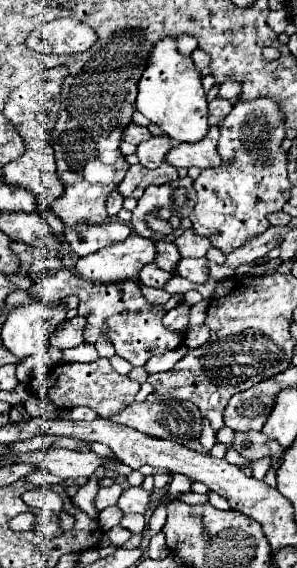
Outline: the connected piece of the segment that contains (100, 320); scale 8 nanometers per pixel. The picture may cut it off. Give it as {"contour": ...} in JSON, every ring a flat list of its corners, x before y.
{"contour":[[62,269,56,271,52,277,36,279,32,289,36,297,40,297,46,303,60,301,68,295,76,295,80,299,78,315,86,317,86,331,84,341,94,345,102,335,108,337,108,341,114,345,116,355,130,361,132,365,146,365,146,361,154,355,172,351,182,345,184,335,176,335,176,331,168,331,168,327,162,325,162,317,166,315,164,305,152,305,144,299,140,287,136,281,116,281,116,283,92,283,74,271]]}

